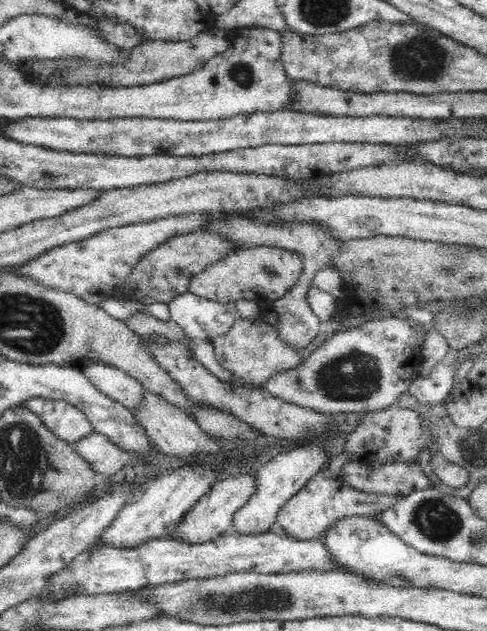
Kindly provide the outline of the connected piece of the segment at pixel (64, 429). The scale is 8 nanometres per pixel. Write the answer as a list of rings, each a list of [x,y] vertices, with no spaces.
[[[33,398],[22,406],[40,416],[45,426],[61,440],[75,444],[87,434],[94,432],[93,425],[86,414],[63,400]]]

